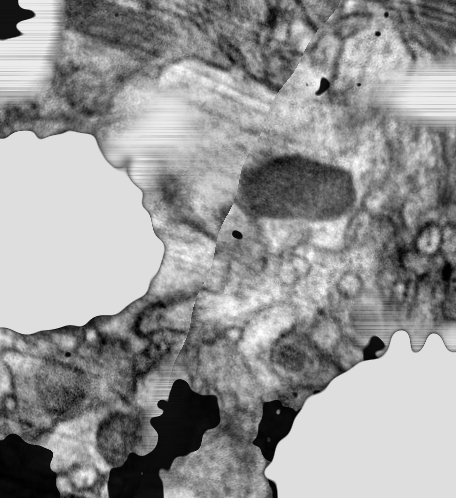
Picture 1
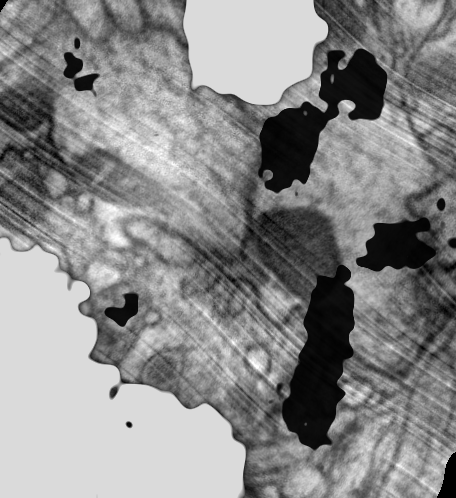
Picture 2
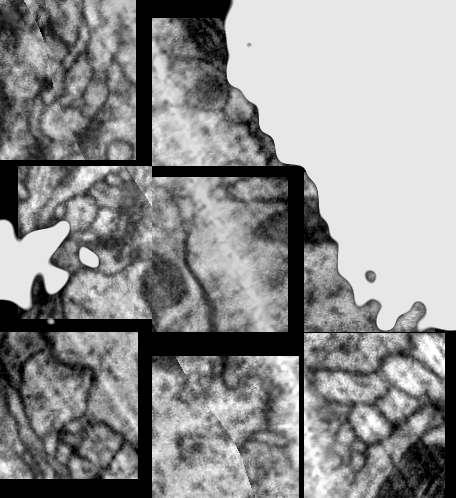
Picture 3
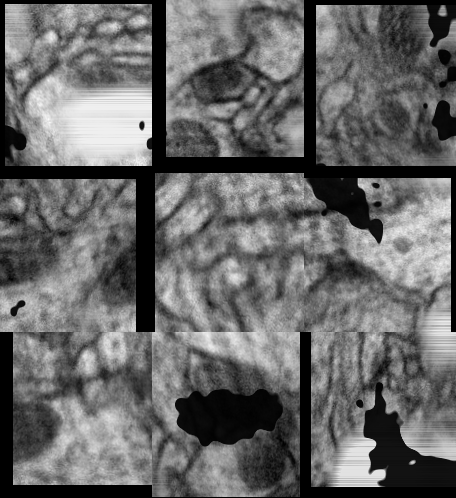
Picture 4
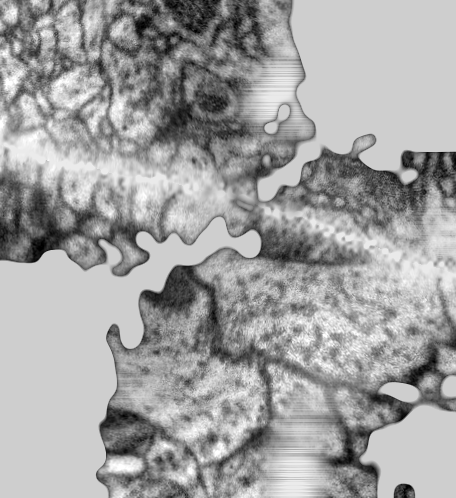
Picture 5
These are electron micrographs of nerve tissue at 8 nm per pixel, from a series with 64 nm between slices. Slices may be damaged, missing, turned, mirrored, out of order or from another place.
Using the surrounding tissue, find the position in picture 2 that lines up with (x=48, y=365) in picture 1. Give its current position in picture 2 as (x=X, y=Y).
(x=29, y=183)

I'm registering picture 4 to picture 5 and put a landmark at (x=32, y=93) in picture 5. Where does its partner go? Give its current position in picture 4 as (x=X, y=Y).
(x=409, y=409)

